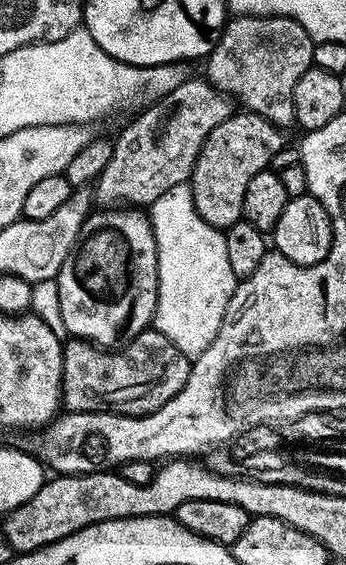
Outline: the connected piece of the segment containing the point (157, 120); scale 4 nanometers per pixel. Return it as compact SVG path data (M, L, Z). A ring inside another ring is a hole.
M192 77L177 85L177 89L162 96L137 116L119 136L114 136L113 157L109 157L109 165L105 165L93 187L94 202L103 209L119 209L124 205L135 209L150 208L157 197L165 197L173 185L190 180L193 165L201 153L201 145L205 145L205 137L209 137L209 133L213 133L213 129L217 129L217 125L221 125L221 121L228 119L232 113L232 100L222 95L206 78Z

